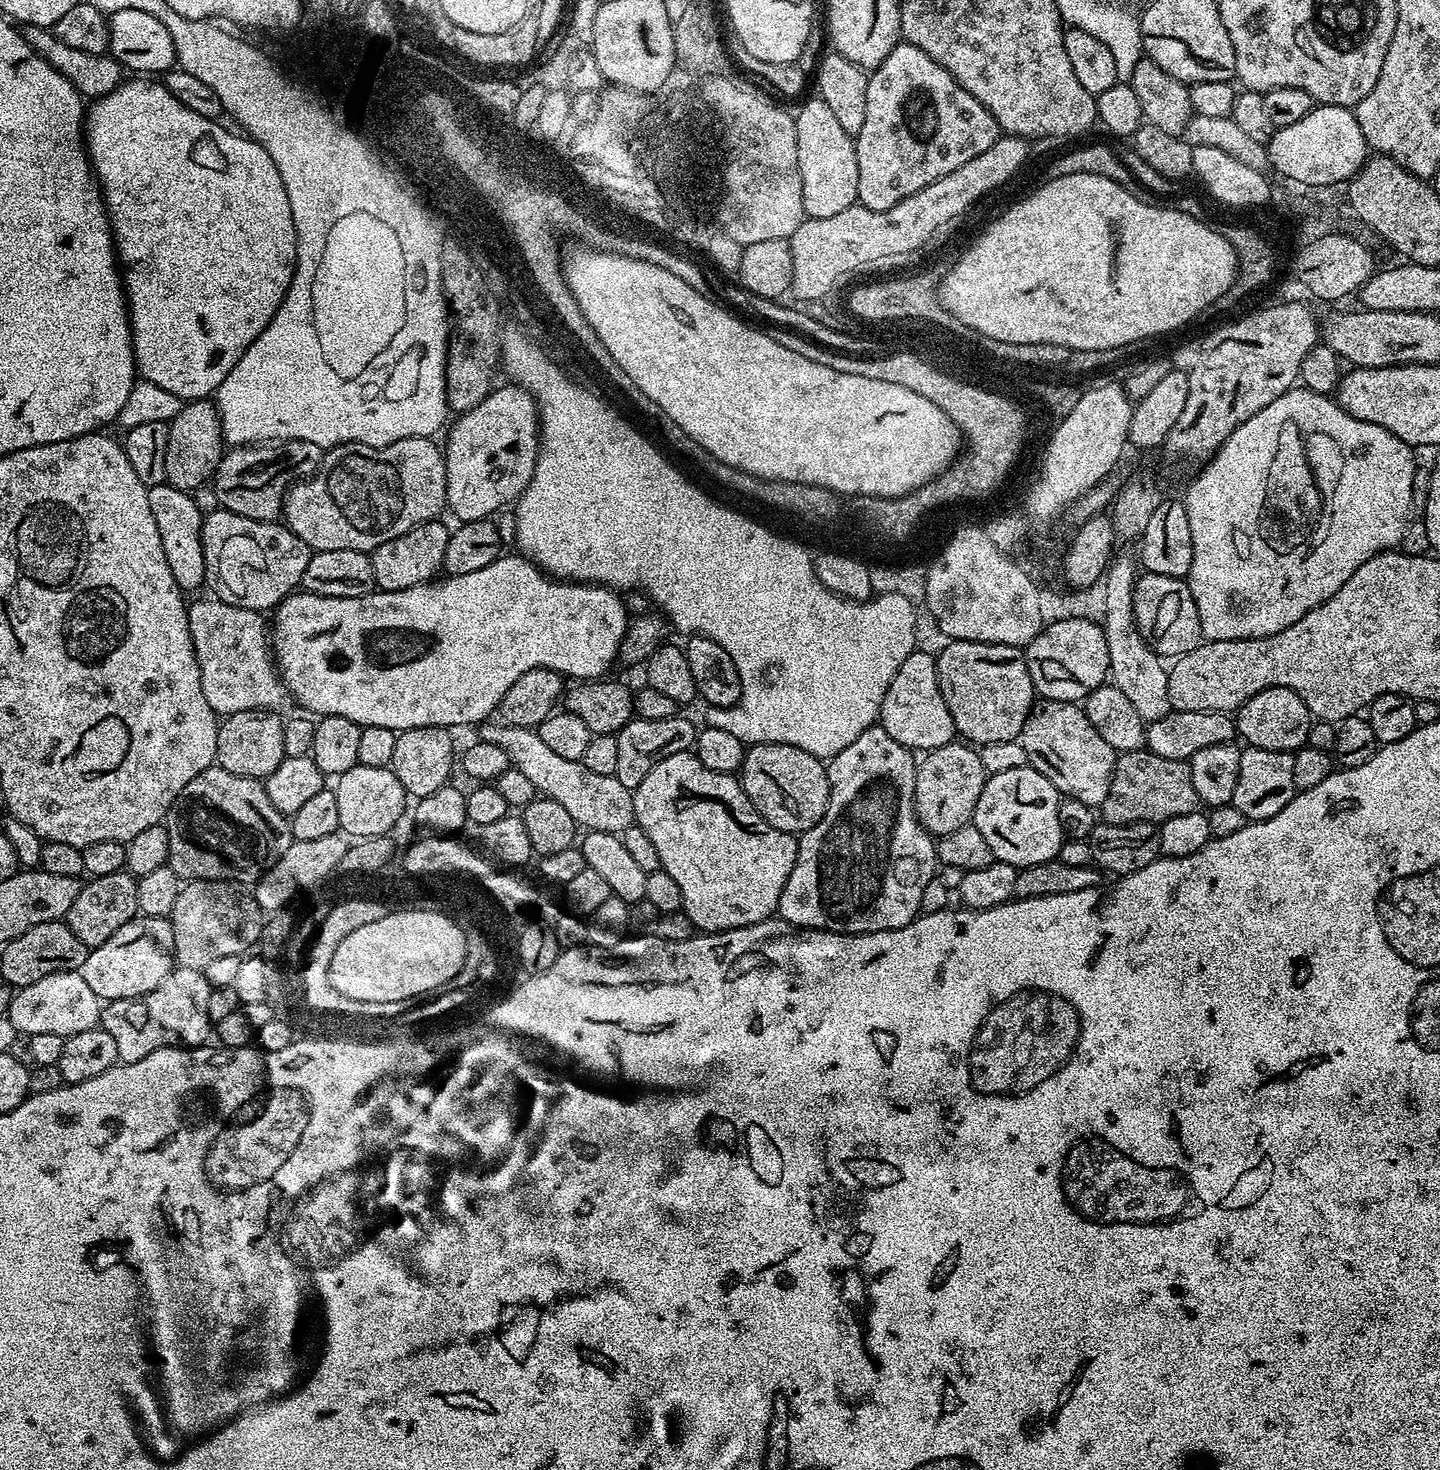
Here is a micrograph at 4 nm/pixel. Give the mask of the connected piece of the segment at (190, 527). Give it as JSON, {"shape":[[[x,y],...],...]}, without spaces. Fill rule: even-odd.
{"shape":[[[166,482],[149,488],[148,497],[150,514],[154,514],[154,526],[158,526],[158,538],[162,538],[162,550],[166,553],[170,574],[174,574],[174,582],[178,582],[181,590],[201,587],[204,584],[204,555],[200,541],[202,511],[189,493]]]}

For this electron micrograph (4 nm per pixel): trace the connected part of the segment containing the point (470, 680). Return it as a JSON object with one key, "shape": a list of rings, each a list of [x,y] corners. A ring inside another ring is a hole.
{"shape":[[[501,555],[499,560],[490,562],[490,566],[482,566],[474,574],[462,574],[461,576],[448,576],[433,579],[427,584],[410,586],[406,590],[394,590],[393,592],[375,591],[358,598],[334,598],[323,596],[303,590],[293,591],[291,596],[280,601],[270,616],[270,647],[274,653],[274,663],[280,673],[284,687],[301,704],[303,711],[308,714],[321,716],[341,716],[350,718],[361,728],[366,726],[386,726],[397,734],[410,730],[411,728],[435,728],[451,729],[452,724],[479,725],[487,721],[488,716],[497,711],[500,700],[526,674],[526,670],[535,668],[552,668],[566,678],[575,678],[583,682],[593,678],[600,678],[613,663],[617,663],[622,651],[622,645],[628,635],[630,615],[624,609],[620,601],[621,593],[607,586],[598,584],[585,584],[583,582],[561,582],[545,574],[531,560],[523,555],[516,556]]]}

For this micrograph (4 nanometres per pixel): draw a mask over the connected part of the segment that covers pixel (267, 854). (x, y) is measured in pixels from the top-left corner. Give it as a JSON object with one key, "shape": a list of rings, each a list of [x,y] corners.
{"shape":[[[219,766],[202,770],[202,774],[194,778],[194,782],[186,782],[186,786],[168,811],[166,823],[170,834],[170,858],[167,867],[172,868],[174,874],[178,874],[184,882],[193,880],[248,882],[244,881],[248,879],[251,881],[274,867],[293,842],[289,817],[282,815],[274,806],[274,802],[270,802],[263,783],[253,776],[230,774],[230,770]]]}

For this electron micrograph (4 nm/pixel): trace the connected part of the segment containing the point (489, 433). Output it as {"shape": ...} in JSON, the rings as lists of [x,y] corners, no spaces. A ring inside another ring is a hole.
{"shape":[[[508,386],[502,395],[482,408],[475,408],[470,414],[459,417],[452,429],[449,427],[448,445],[442,451],[446,462],[447,507],[457,516],[457,521],[487,520],[495,517],[503,504],[511,505],[520,499],[530,482],[536,462],[542,451],[542,423],[540,409],[529,392],[519,386]]]}

